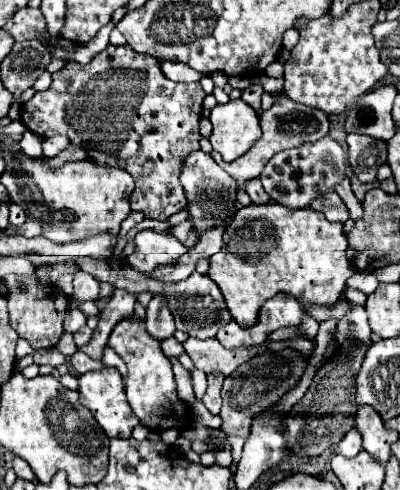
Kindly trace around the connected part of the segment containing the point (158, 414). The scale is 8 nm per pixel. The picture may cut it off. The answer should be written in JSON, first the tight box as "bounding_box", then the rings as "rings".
{"bounding_box":[109,318,189,432],"rings":[[[139,318],[123,320],[115,326],[115,330],[109,336],[109,346],[121,356],[121,360],[127,366],[127,378],[125,378],[125,390],[127,400],[139,418],[141,426],[149,428],[151,432],[161,432],[171,428],[171,418],[189,418],[189,406],[177,396],[177,386],[171,370],[171,362],[161,350],[159,340],[155,340],[147,330],[145,322]]]}

